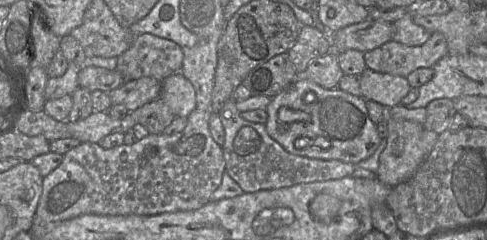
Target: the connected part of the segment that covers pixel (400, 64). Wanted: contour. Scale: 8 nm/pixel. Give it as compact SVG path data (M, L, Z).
M439 32L420 46L407 46L390 40L387 43L364 52L366 67L373 71L407 77L419 68L432 68L448 54L447 41Z

